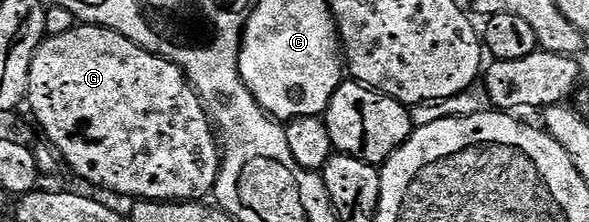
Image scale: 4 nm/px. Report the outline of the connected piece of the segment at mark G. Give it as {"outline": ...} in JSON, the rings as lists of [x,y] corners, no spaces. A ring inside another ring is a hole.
{"outline":[[[87,23],[77,24],[75,29],[66,31],[66,35],[48,37],[42,42],[30,67],[30,87],[26,98],[27,108],[32,108],[40,129],[49,146],[58,154],[59,160],[64,161],[72,168],[76,177],[97,185],[100,189],[109,189],[112,193],[121,193],[124,197],[132,197],[136,201],[158,201],[161,203],[196,203],[204,196],[211,194],[216,188],[216,180],[220,174],[222,160],[222,145],[218,140],[214,122],[206,108],[196,87],[188,81],[188,76],[179,69],[175,63],[167,57],[160,57],[157,53],[151,53],[143,49],[138,43],[126,39],[113,29],[103,29],[101,25]]]}

